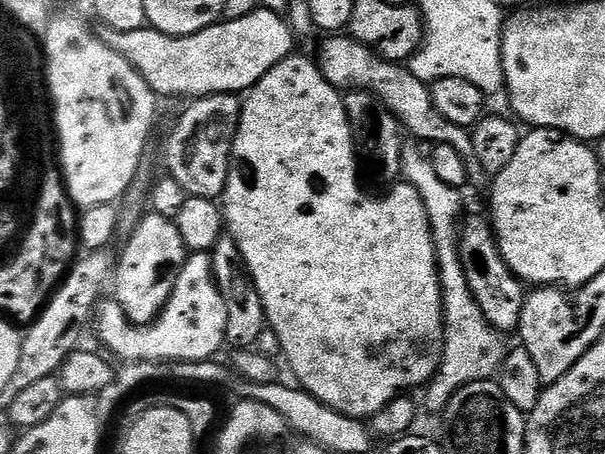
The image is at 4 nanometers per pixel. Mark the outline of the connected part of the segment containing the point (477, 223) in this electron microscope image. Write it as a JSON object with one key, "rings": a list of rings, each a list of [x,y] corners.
{"rings":[[[466,216],[461,230],[461,244],[463,260],[469,274],[469,286],[475,295],[475,303],[479,303],[479,311],[483,311],[487,323],[491,323],[491,327],[498,333],[516,334],[521,327],[527,289],[521,278],[514,275],[511,267],[503,259],[490,218]]]}

